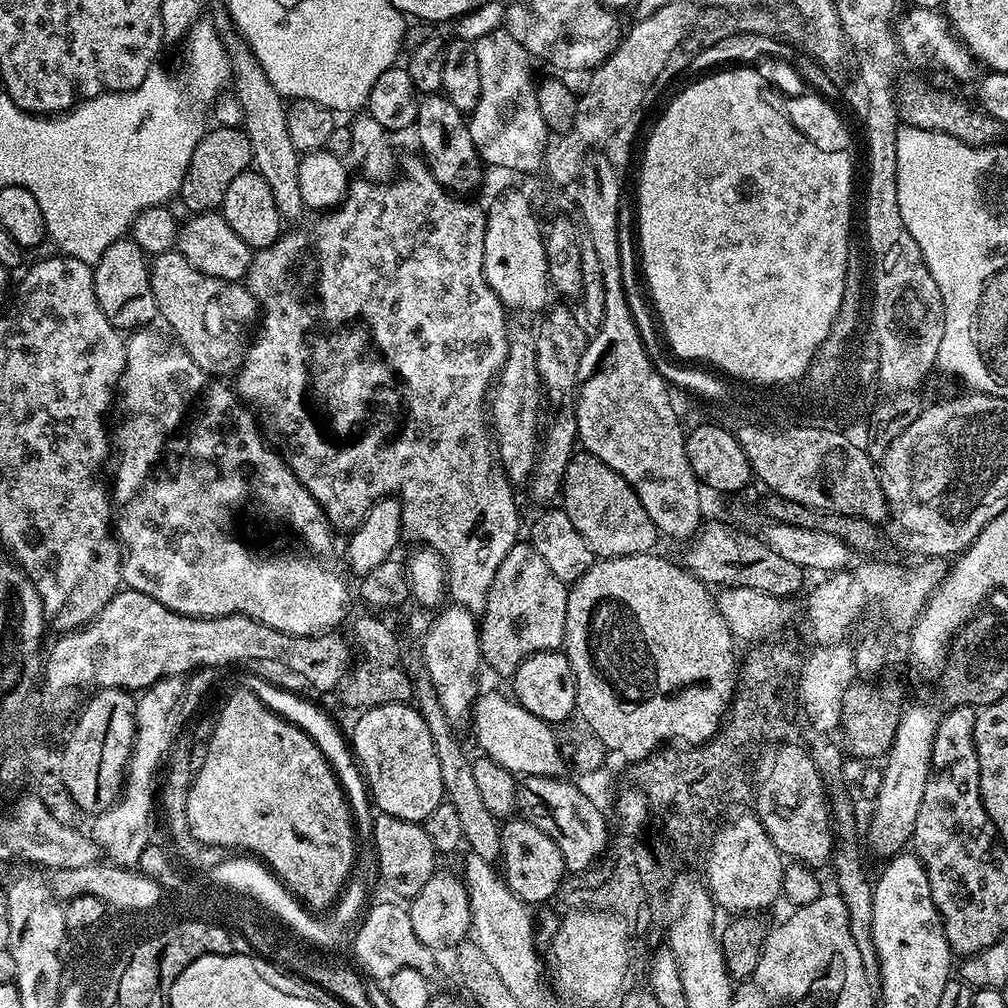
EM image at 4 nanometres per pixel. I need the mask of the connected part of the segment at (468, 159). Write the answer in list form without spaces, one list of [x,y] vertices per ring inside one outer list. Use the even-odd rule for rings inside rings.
[[[428,94],[423,97],[418,106],[418,114],[416,115],[416,123],[414,125],[414,133],[416,132],[416,140],[420,143],[418,149],[419,155],[422,157],[428,169],[434,174],[434,178],[444,188],[453,194],[472,194],[483,178],[485,169],[482,167],[482,161],[476,152],[476,146],[470,136],[468,129],[468,120],[465,113],[458,110],[458,106],[454,106],[454,102],[450,102],[448,97],[443,94]]]

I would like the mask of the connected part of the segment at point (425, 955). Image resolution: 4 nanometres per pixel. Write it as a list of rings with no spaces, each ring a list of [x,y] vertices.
[[[400,902],[392,903],[396,904],[373,903],[365,911],[350,945],[350,952],[356,955],[357,962],[361,964],[359,967],[369,977],[372,975],[376,982],[388,981],[403,968],[431,973],[433,953],[422,942],[418,942],[418,934],[414,934],[414,926],[410,926],[407,907]]]

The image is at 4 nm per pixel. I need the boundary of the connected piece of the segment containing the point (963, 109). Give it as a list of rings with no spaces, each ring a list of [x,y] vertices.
[[[910,78],[906,81],[903,79],[899,83],[897,87],[897,115],[907,127],[950,134],[976,148],[997,143],[1001,139],[1002,125],[999,120],[977,107],[973,106],[972,108],[968,103],[948,92],[936,90],[918,78]]]

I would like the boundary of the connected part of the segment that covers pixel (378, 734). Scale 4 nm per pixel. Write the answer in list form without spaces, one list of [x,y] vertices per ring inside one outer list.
[[[411,703],[376,704],[359,713],[352,728],[350,748],[358,761],[358,767],[366,781],[370,799],[383,815],[423,822],[434,813],[436,807],[445,803],[442,770],[438,767],[438,754],[434,750],[434,738],[422,718],[422,714]]]

